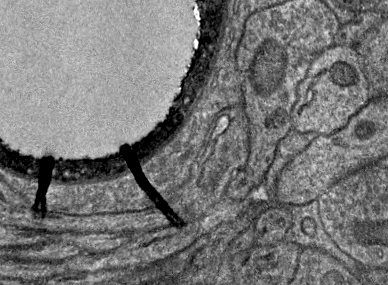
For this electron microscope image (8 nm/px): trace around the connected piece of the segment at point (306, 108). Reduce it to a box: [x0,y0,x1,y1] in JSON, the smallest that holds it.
[291,45,371,135]

